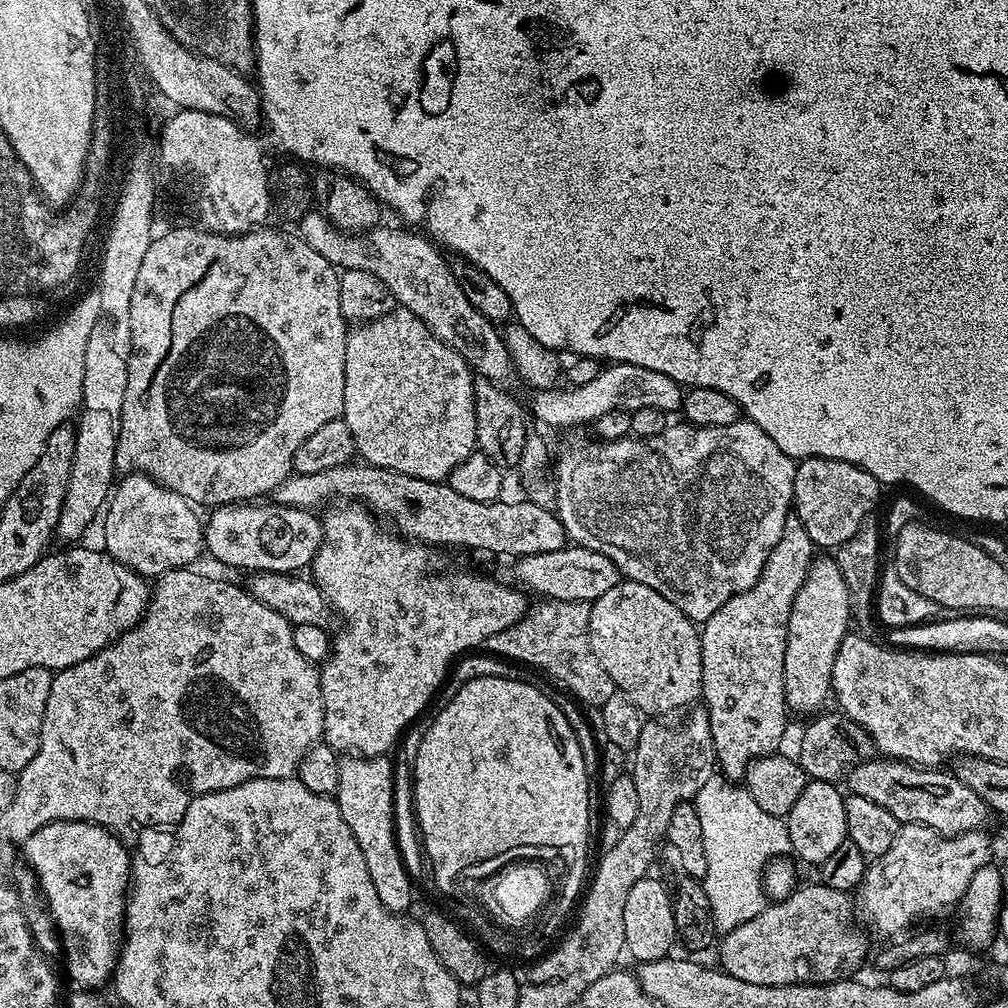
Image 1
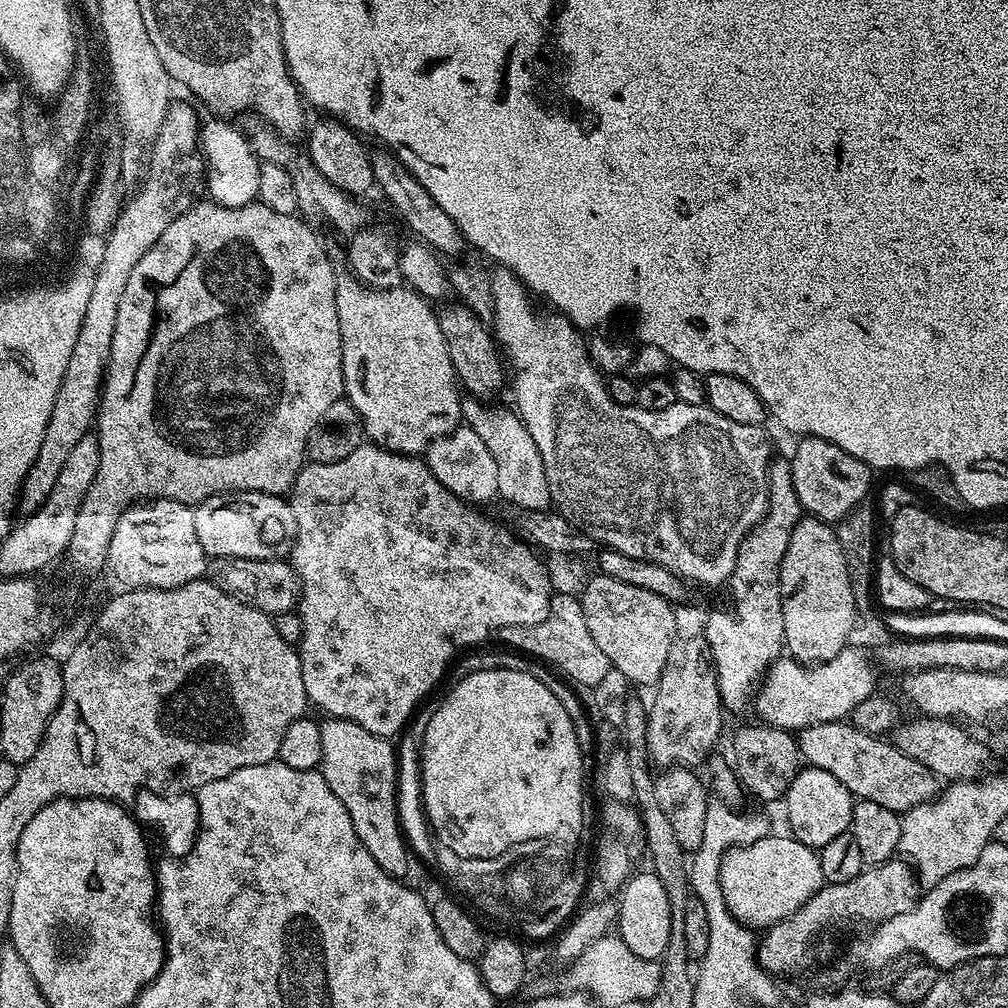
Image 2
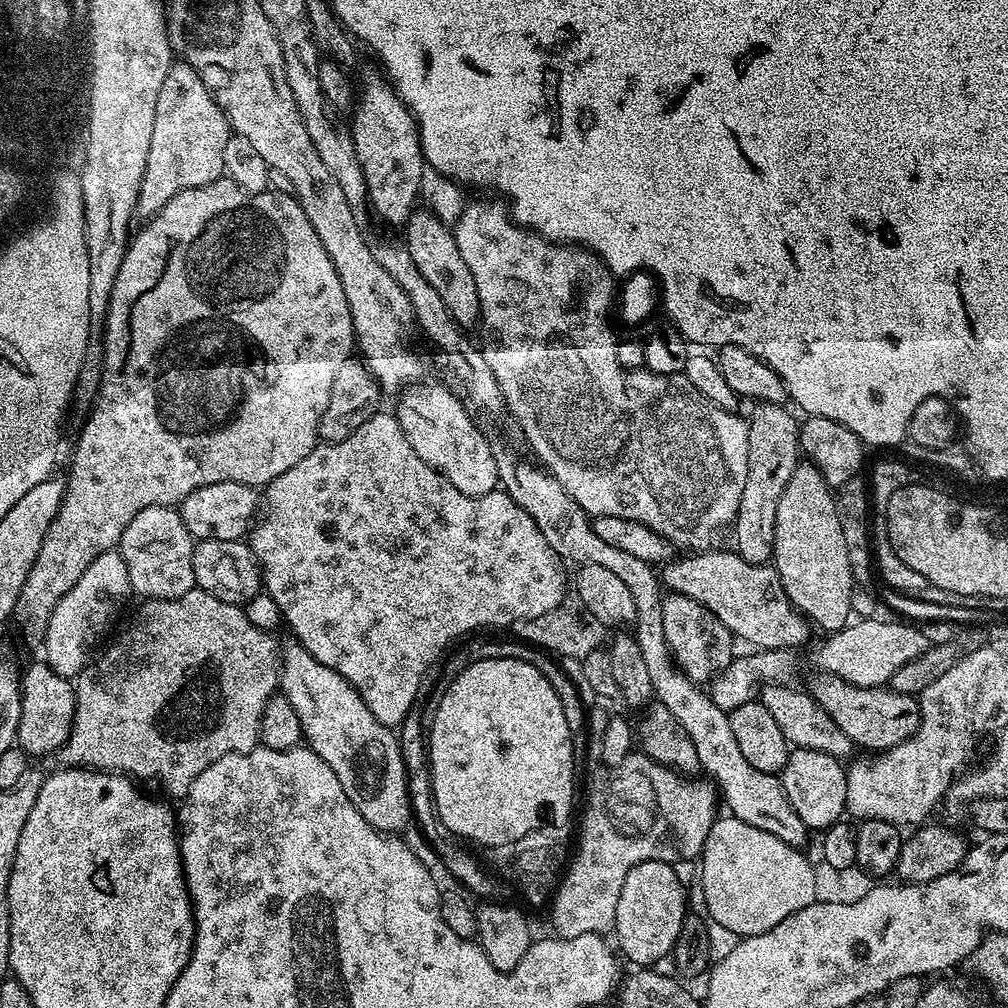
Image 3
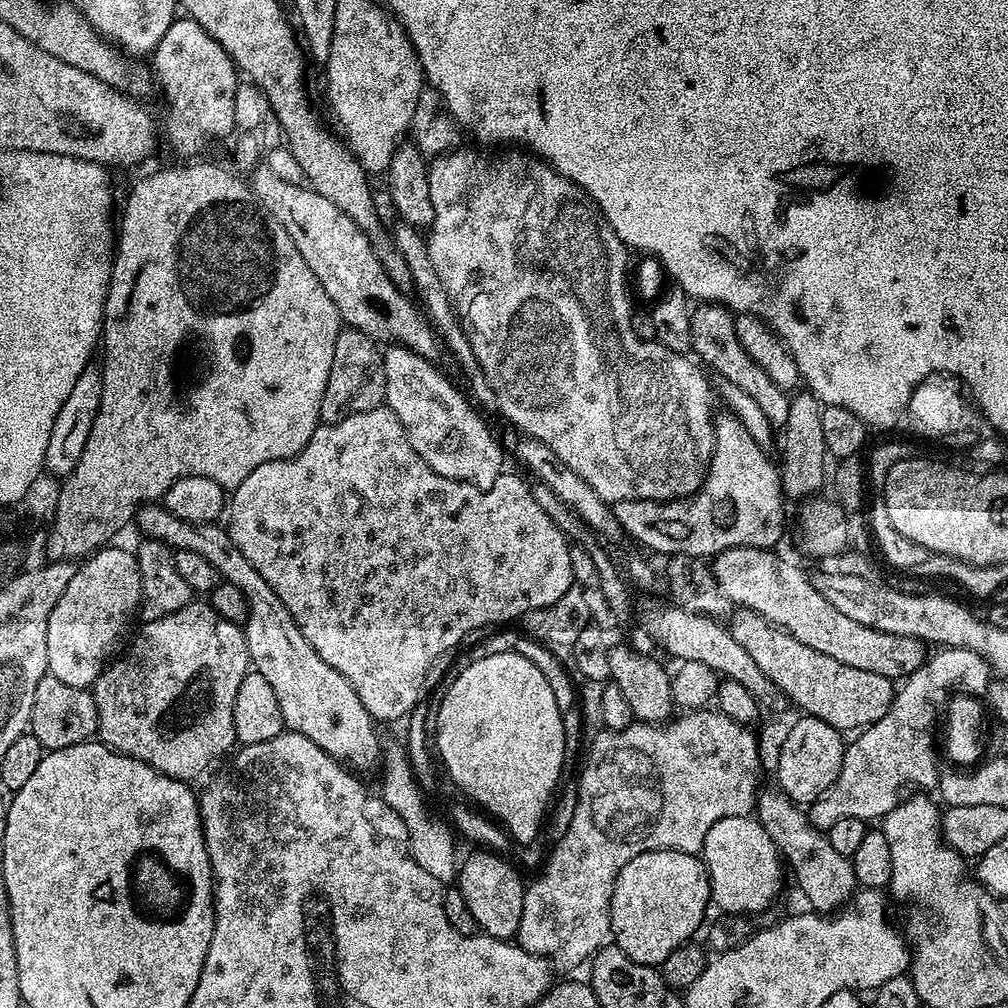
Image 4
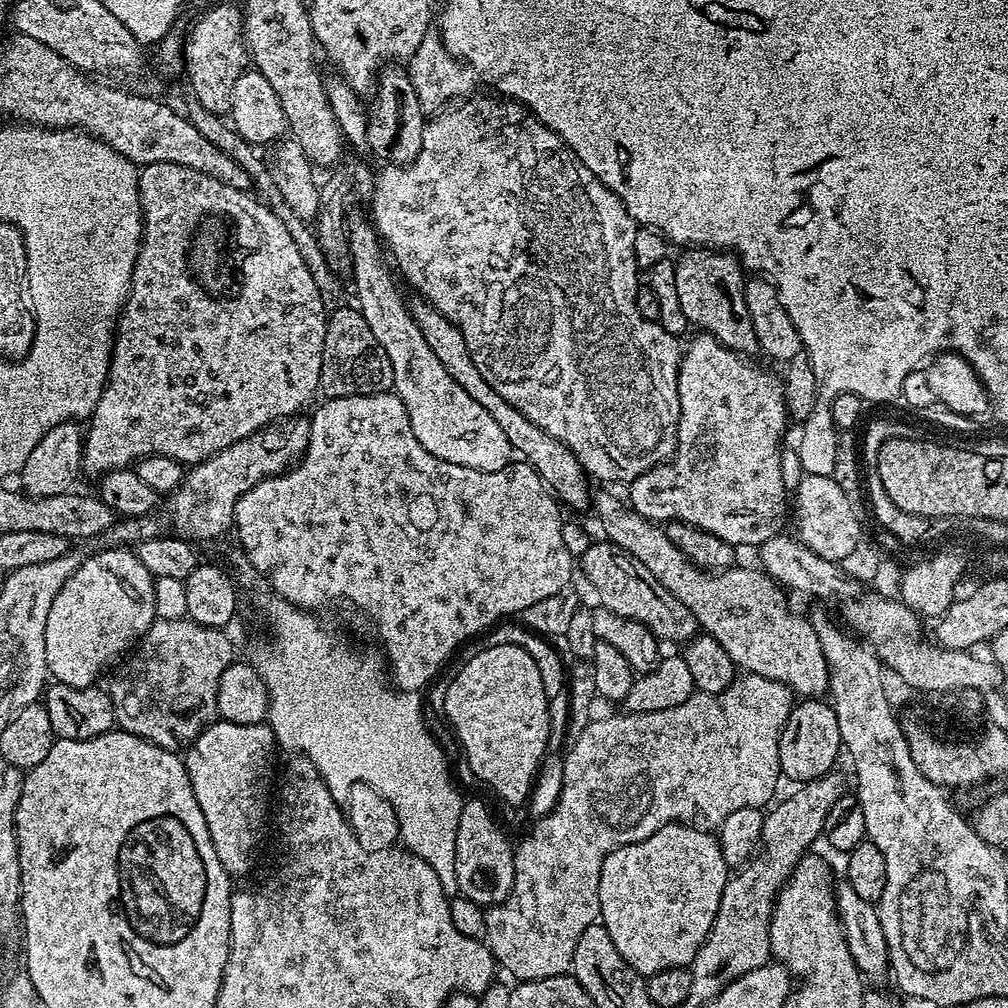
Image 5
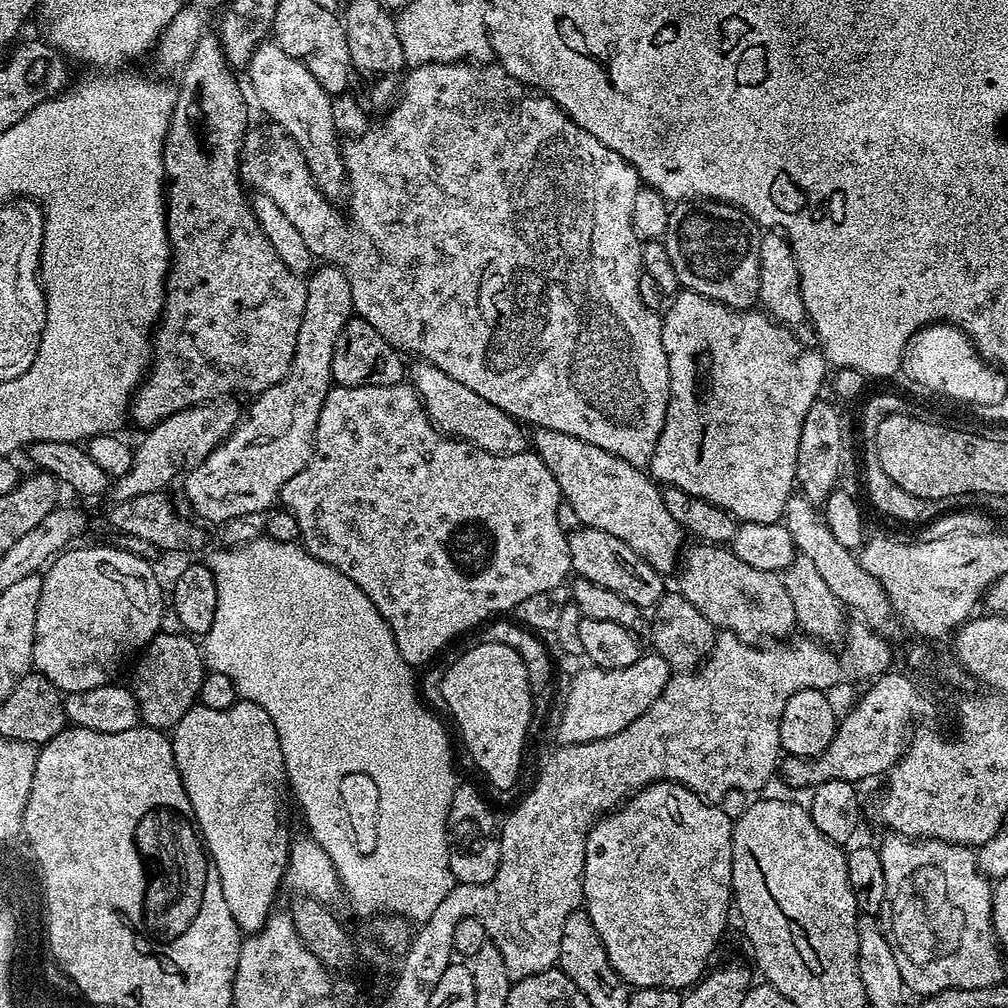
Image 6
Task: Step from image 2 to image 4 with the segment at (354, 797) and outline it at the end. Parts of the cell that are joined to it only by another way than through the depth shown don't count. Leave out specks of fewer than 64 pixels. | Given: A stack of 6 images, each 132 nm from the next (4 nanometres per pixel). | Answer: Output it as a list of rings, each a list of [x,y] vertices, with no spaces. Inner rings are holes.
[[[160,502],[141,504],[136,510],[134,524],[135,527],[140,527],[141,537],[157,540],[165,544],[168,549],[176,552],[194,550],[194,554],[202,554],[202,558],[206,558],[206,562],[214,566],[217,577],[223,583],[233,584],[238,586],[238,590],[242,590],[248,607],[248,617],[242,626],[248,658],[254,671],[262,674],[266,681],[270,682],[270,687],[274,690],[275,697],[278,698],[285,729],[298,734],[306,734],[306,738],[310,738],[314,746],[322,746],[326,754],[343,762],[349,769],[362,771],[374,767],[380,758],[380,740],[376,732],[375,720],[362,705],[358,694],[354,694],[354,686],[350,686],[350,682],[346,682],[346,678],[342,678],[342,674],[338,674],[334,666],[326,666],[326,662],[318,658],[318,650],[314,650],[314,646],[306,642],[302,630],[298,630],[298,622],[294,622],[294,618],[290,618],[290,610],[282,606],[282,598],[278,598],[278,594],[270,590],[270,582],[266,582],[266,578],[262,578],[262,574],[258,574],[258,570],[254,570],[254,566],[246,562],[246,554],[242,554],[242,550],[234,546],[234,538],[228,532],[227,527],[216,522],[210,524],[186,522],[170,514],[170,510],[166,510]]]

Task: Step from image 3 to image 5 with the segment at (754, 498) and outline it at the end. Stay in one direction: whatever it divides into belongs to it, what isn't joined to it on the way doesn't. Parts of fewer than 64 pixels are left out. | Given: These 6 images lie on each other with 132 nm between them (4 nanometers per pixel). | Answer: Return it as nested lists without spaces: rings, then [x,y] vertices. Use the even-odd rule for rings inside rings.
[[[684,250],[680,260],[675,261],[676,281],[678,282],[678,302],[682,302],[682,311],[689,325],[701,333],[714,337],[723,348],[739,352],[742,356],[755,357],[761,351],[754,326],[751,324],[750,310],[746,302],[746,272],[739,255],[728,250]]]

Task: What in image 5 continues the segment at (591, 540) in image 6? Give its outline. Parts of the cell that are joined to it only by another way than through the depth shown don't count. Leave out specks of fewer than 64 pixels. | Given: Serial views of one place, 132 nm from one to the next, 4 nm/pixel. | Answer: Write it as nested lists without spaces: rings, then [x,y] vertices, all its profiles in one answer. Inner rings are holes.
[[[600,538],[593,542],[586,554],[578,557],[578,568],[584,571],[589,586],[596,591],[599,607],[622,614],[622,618],[642,622],[661,642],[669,640],[680,646],[697,637],[698,625],[694,614],[690,614],[690,610],[686,610],[686,606],[682,606],[682,602],[678,602],[678,598],[674,598],[674,594],[670,594],[666,586],[662,586],[646,566],[642,566],[642,562],[638,562],[638,558],[626,554],[626,550],[611,544],[608,539]]]

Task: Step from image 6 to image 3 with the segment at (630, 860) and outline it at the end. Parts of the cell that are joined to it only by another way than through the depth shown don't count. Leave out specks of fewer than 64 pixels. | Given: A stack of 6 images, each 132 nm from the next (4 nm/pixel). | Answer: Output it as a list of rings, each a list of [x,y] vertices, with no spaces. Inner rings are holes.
[[[651,860],[642,862],[634,866],[626,874],[626,882],[622,882],[622,894],[618,898],[618,910],[616,911],[616,932],[615,943],[620,943],[619,951],[624,951],[623,959],[629,960],[632,966],[656,966],[660,959],[667,957],[671,953],[674,942],[678,938],[678,930],[682,930],[682,922],[686,913],[689,911],[686,887],[680,881],[680,876],[676,873],[677,869],[671,864],[661,860]]]

